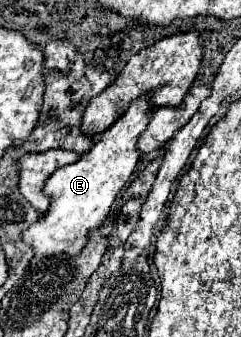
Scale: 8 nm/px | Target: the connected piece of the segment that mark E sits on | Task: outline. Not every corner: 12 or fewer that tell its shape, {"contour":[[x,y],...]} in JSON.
{"contour":[[131,102],[47,180],[35,254],[75,256],[141,162],[153,106]]}

